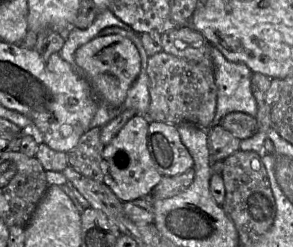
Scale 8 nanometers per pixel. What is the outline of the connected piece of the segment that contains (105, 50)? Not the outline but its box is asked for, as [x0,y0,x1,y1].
[75,35,141,107]

